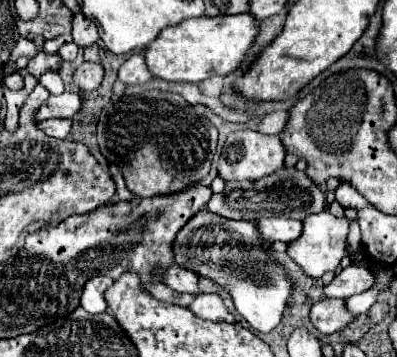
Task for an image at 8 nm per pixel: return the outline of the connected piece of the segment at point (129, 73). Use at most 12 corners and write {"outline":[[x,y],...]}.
{"outline":[[144,53],[132,55],[118,71],[124,85],[148,83]]}

